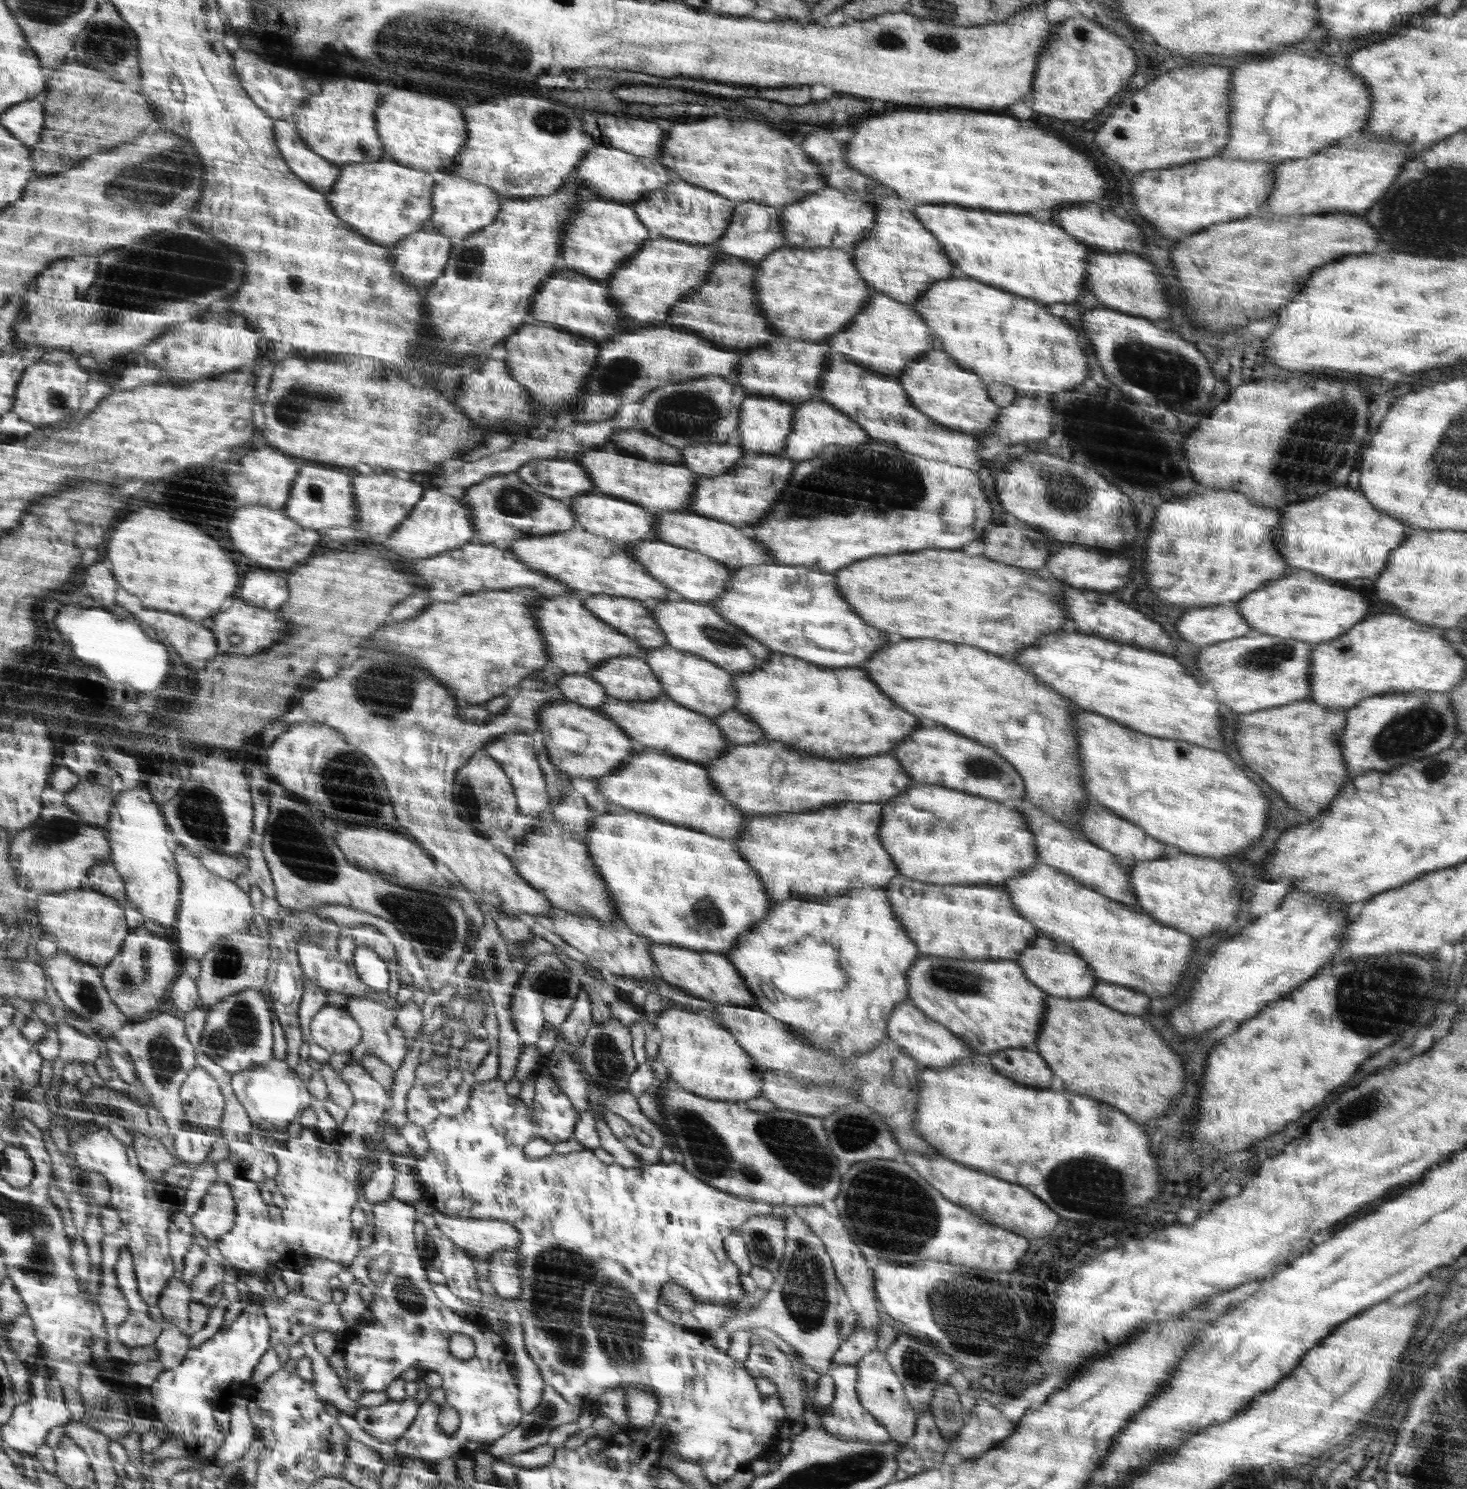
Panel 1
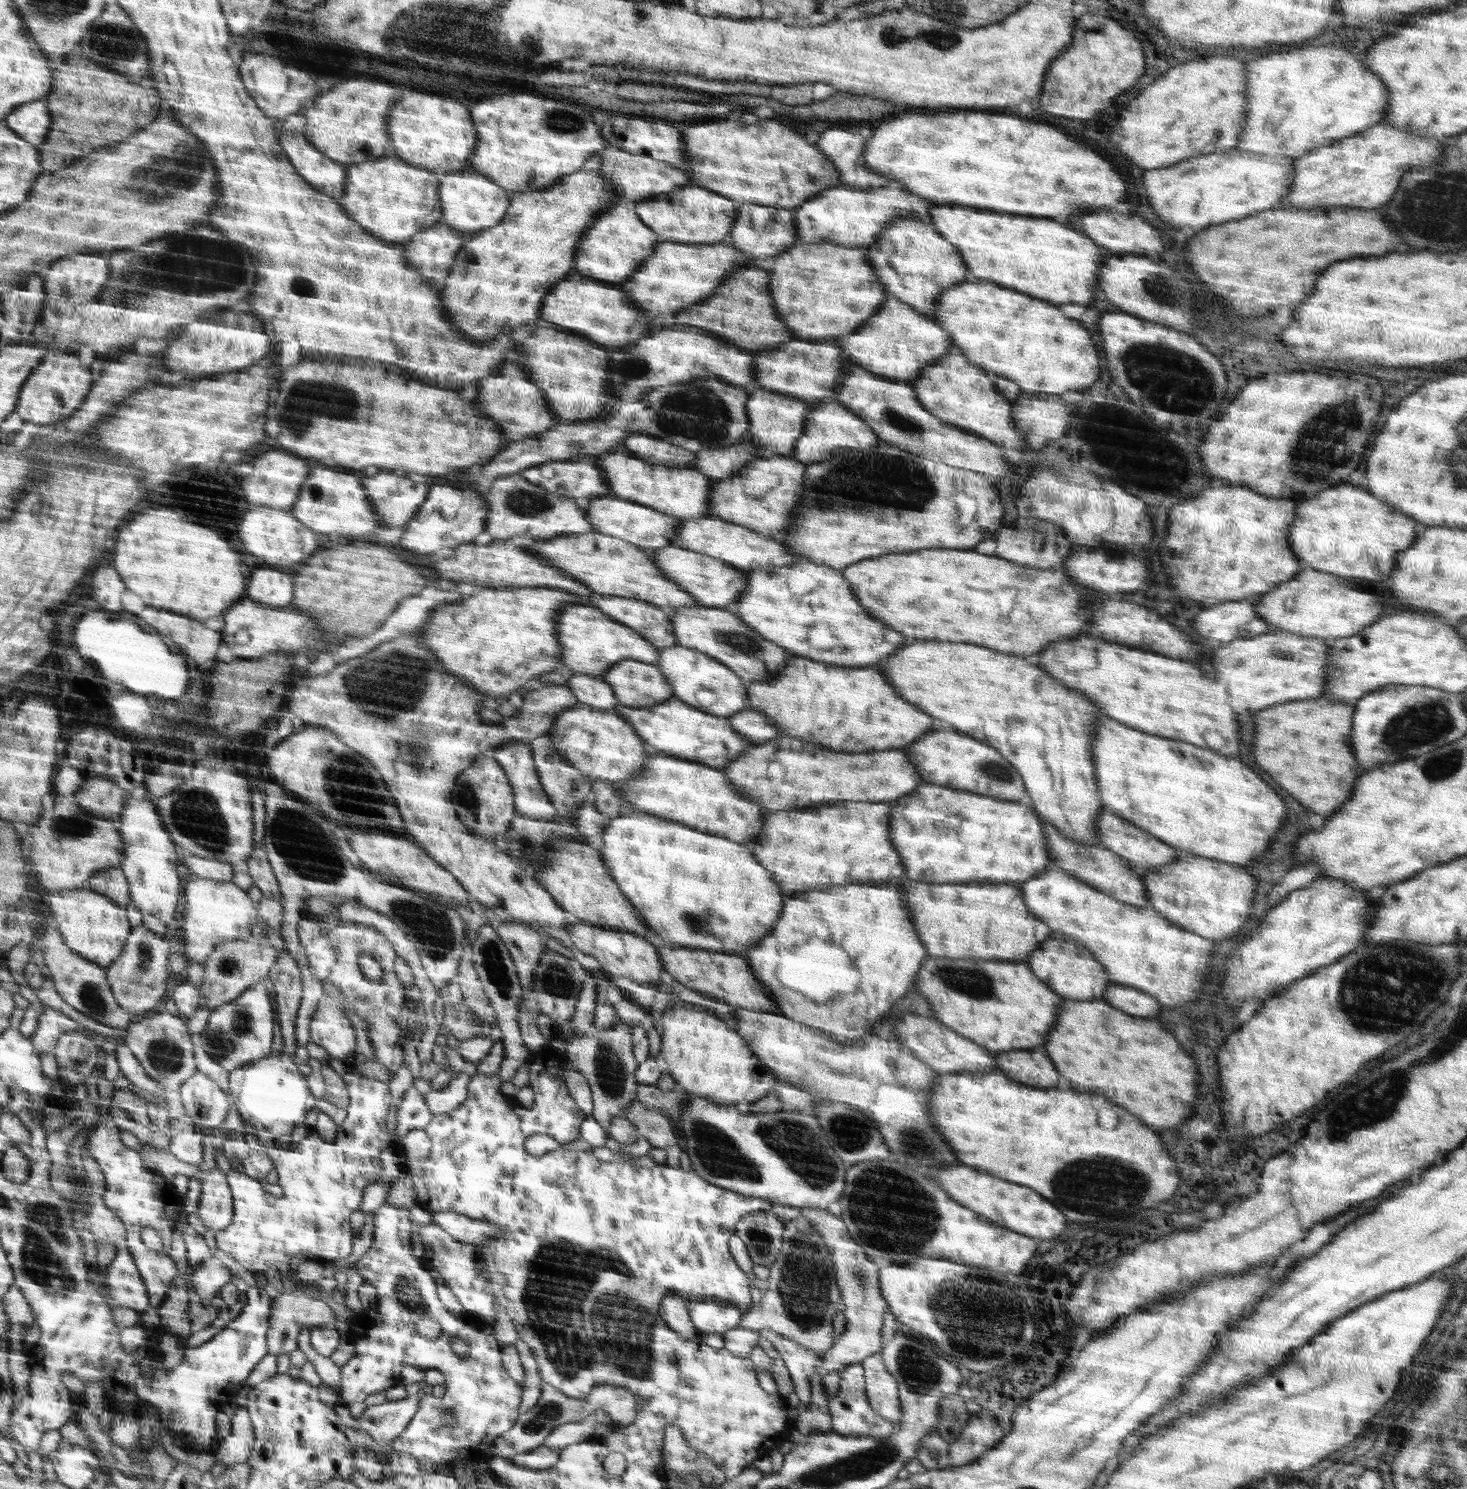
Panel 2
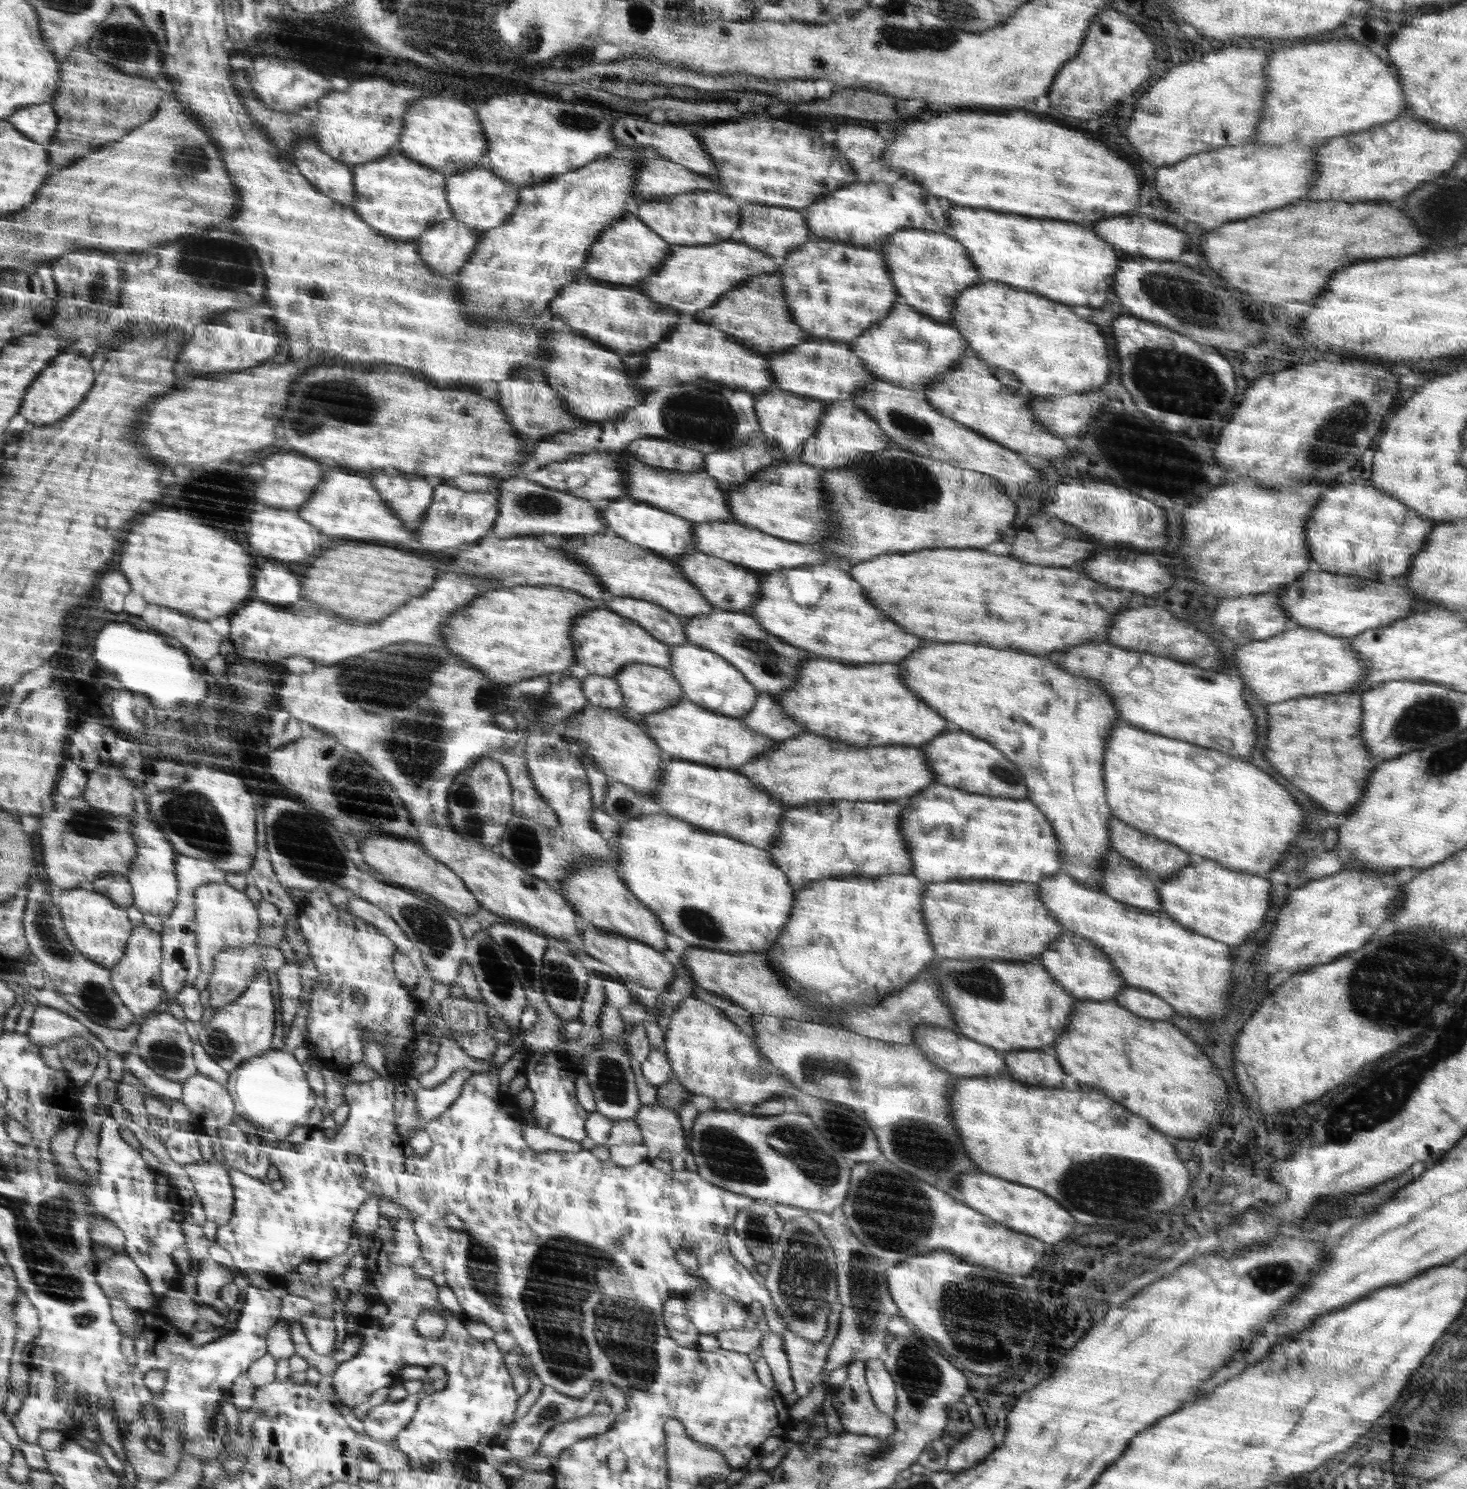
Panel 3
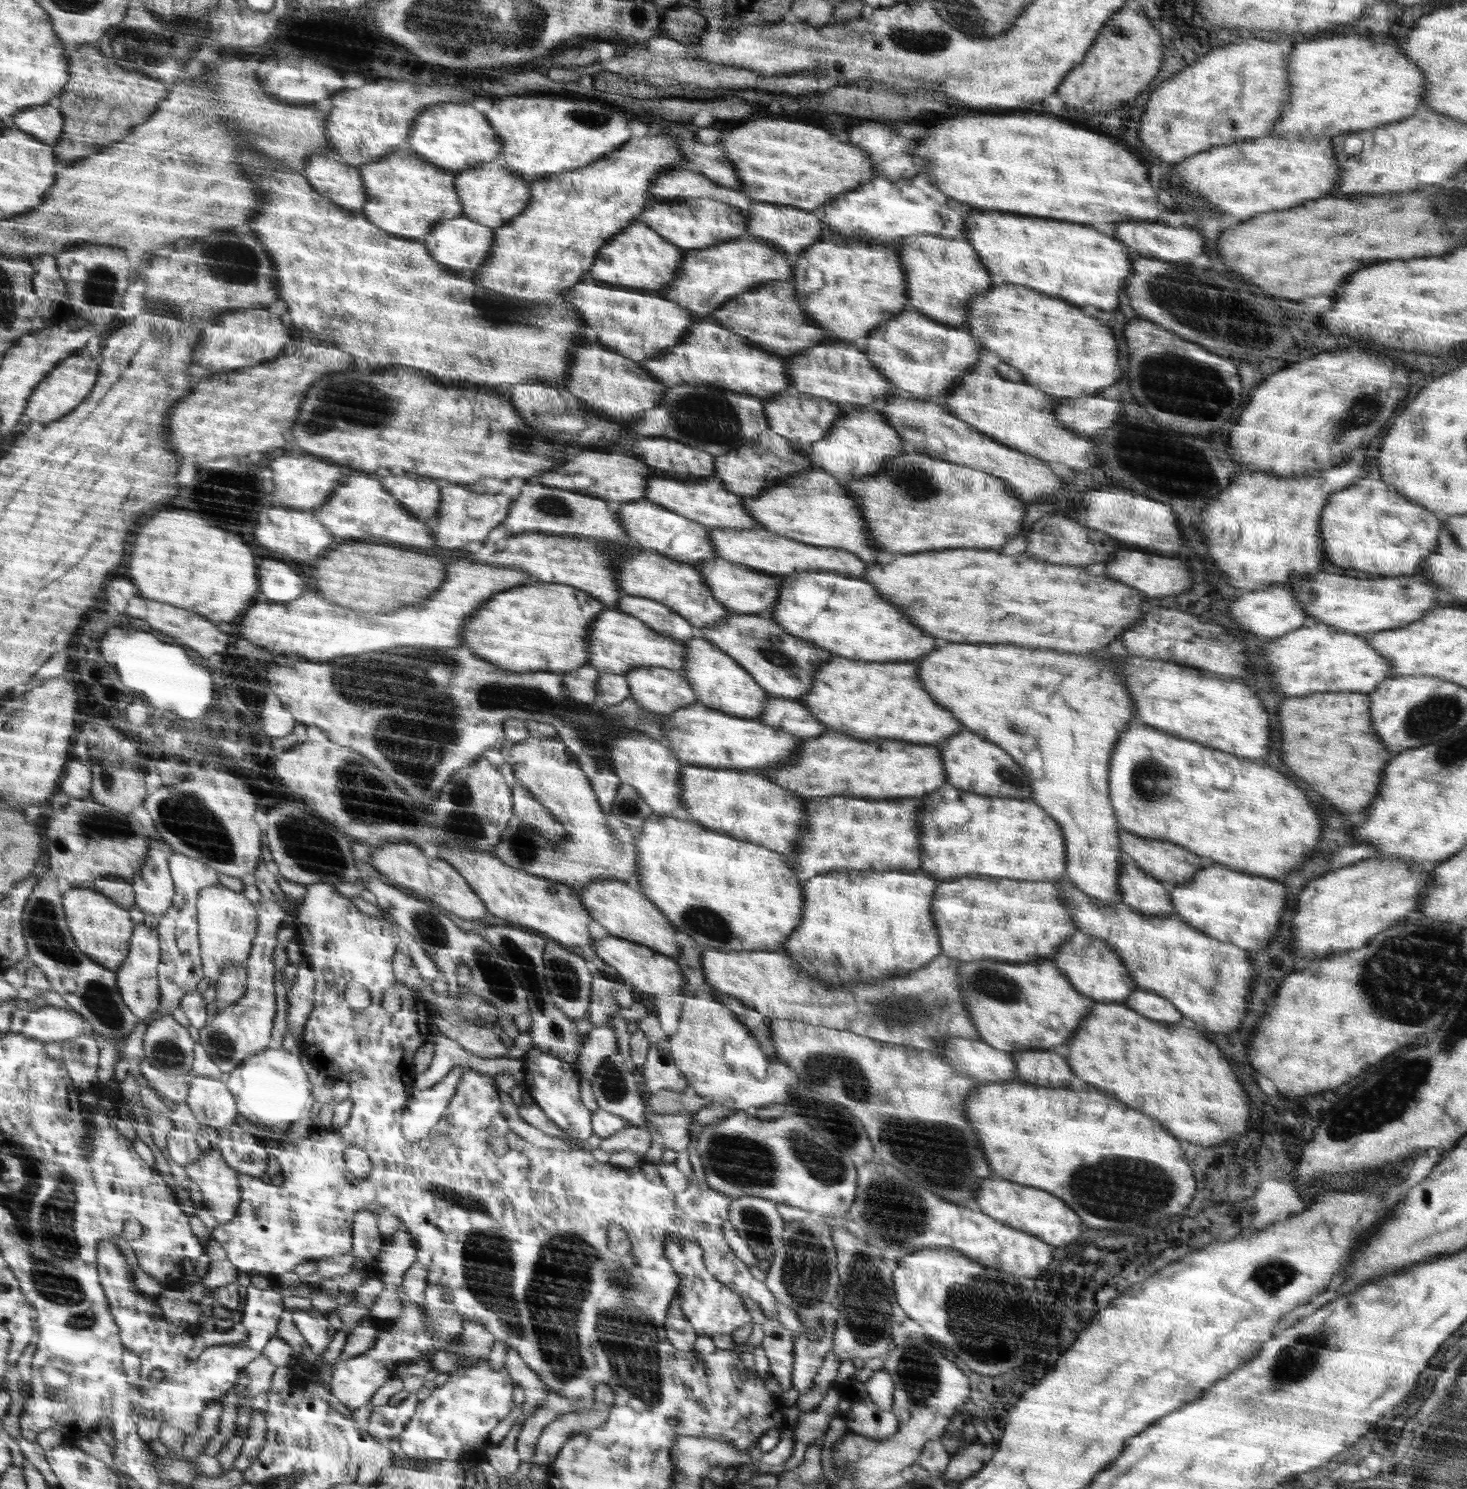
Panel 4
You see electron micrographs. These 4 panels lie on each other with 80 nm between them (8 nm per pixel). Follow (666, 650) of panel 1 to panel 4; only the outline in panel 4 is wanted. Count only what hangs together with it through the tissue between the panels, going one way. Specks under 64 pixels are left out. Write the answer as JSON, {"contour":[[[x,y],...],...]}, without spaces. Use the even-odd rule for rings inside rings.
{"contour":[[[697,625],[692,627],[692,636],[693,638],[685,643],[687,661],[682,675],[692,685],[697,702],[732,716],[754,719],[760,715],[765,710],[766,699],[772,695],[766,692],[732,656],[728,656],[706,640],[704,632]]]}

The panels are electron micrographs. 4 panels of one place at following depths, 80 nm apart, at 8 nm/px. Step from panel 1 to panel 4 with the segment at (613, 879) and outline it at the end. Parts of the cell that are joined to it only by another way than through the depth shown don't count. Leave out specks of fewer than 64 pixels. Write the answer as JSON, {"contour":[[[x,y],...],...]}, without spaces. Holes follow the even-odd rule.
{"contour":[[[654,813],[645,820],[645,823],[642,823],[641,830],[640,836],[634,842],[636,848],[633,851],[637,855],[637,871],[635,872],[637,884],[636,882],[632,883],[650,900],[652,905],[658,906],[658,909],[666,914],[666,918],[674,925],[674,928],[677,928],[678,932],[686,932],[698,946],[712,949],[719,948],[723,951],[780,951],[790,934],[794,932],[796,927],[799,927],[798,923],[802,918],[802,906],[804,906],[802,882],[797,879],[796,873],[790,867],[790,862],[786,860],[782,853],[774,852],[772,849],[764,848],[749,841],[738,840],[738,838],[725,833],[714,832],[697,822],[688,821],[686,818],[677,816]]]}

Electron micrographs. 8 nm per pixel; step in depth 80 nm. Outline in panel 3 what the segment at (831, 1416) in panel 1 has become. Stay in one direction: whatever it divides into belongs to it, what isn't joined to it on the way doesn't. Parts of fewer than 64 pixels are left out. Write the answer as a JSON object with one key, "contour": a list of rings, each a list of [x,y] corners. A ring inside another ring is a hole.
{"contour":[[[858,1360],[848,1365],[846,1380],[834,1392],[833,1406],[838,1413],[844,1432],[886,1438],[897,1429],[895,1419],[892,1415],[884,1414],[876,1408],[875,1402],[869,1394],[865,1370],[865,1361]]]}

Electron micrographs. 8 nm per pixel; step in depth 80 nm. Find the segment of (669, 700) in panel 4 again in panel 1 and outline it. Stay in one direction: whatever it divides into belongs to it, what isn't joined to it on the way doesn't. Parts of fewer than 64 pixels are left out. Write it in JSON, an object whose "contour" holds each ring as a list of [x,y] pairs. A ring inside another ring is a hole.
{"contour":[[[617,656],[594,667],[588,675],[604,685],[608,696],[614,699],[642,702],[664,694],[660,679],[641,657]]]}

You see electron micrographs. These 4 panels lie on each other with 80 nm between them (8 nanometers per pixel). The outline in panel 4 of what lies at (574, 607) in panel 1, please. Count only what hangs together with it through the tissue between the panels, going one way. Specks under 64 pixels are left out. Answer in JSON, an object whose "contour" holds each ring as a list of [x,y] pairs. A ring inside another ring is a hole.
{"contour":[[[616,608],[602,611],[589,628],[588,664],[598,672],[625,674],[632,668],[662,667],[683,672],[685,667],[686,647],[684,642],[674,640],[654,631],[638,617],[620,612]]]}

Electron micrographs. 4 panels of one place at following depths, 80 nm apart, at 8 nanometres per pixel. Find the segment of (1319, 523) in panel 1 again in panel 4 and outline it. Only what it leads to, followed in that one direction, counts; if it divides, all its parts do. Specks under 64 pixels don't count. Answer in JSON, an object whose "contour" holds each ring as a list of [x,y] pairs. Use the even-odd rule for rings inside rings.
{"contour":[[[1364,478],[1361,483],[1350,485],[1330,496],[1320,513],[1319,535],[1323,542],[1323,558],[1332,562],[1330,566],[1358,570],[1368,574],[1368,578],[1388,578],[1416,575],[1422,572],[1423,560],[1435,553],[1438,535],[1446,517],[1439,512],[1428,512],[1423,506],[1409,502],[1394,486],[1381,479]]]}

